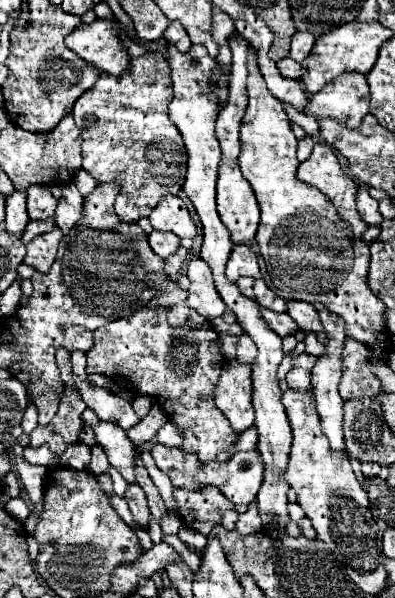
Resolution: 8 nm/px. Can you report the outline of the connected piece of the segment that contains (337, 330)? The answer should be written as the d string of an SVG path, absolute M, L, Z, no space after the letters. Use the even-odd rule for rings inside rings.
M319 310L319 320L323 324L323 332L327 336L325 342L325 352L319 356L317 364L313 366L311 372L311 384L313 384L313 394L317 400L317 412L321 418L321 428L323 434L329 438L329 444L333 446L333 450L345 450L345 442L343 442L343 400L337 392L341 374L343 374L343 362L341 362L341 350L343 350L343 342L345 342L345 322L341 318L337 318L337 314L329 314L329 310Z

